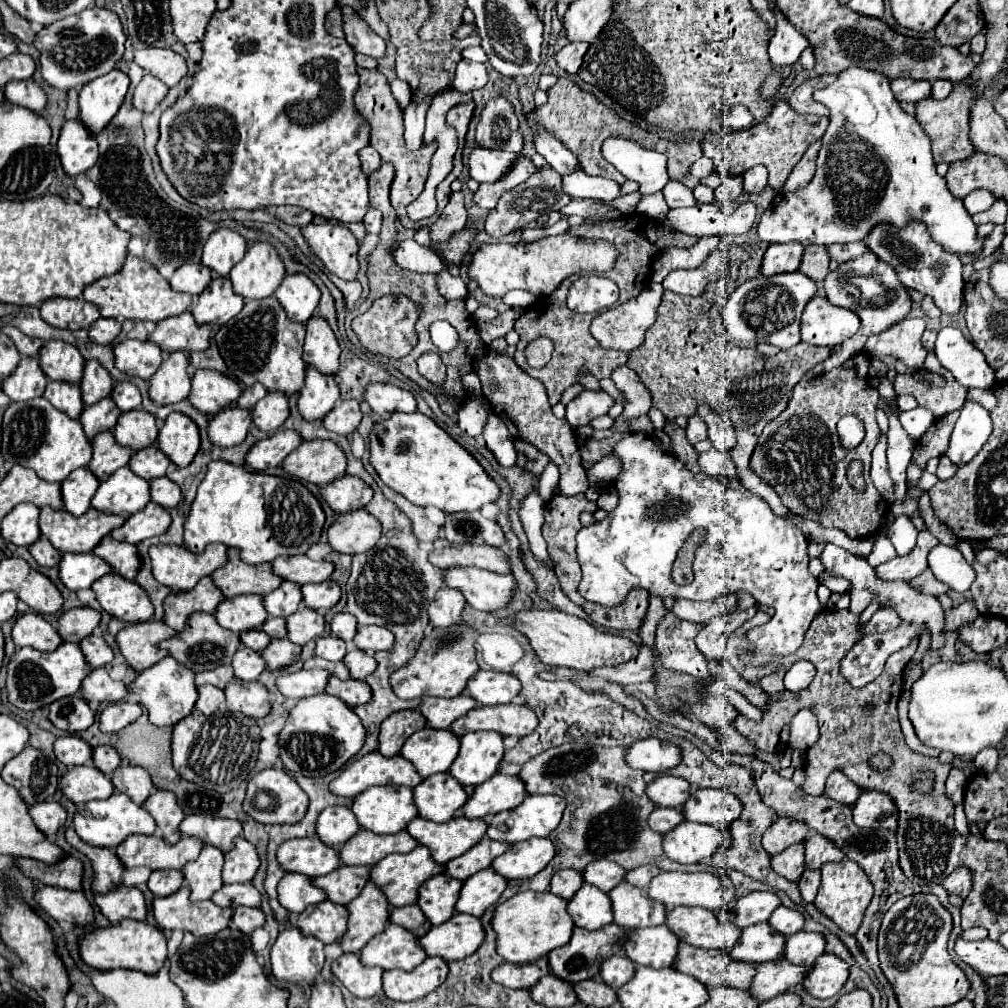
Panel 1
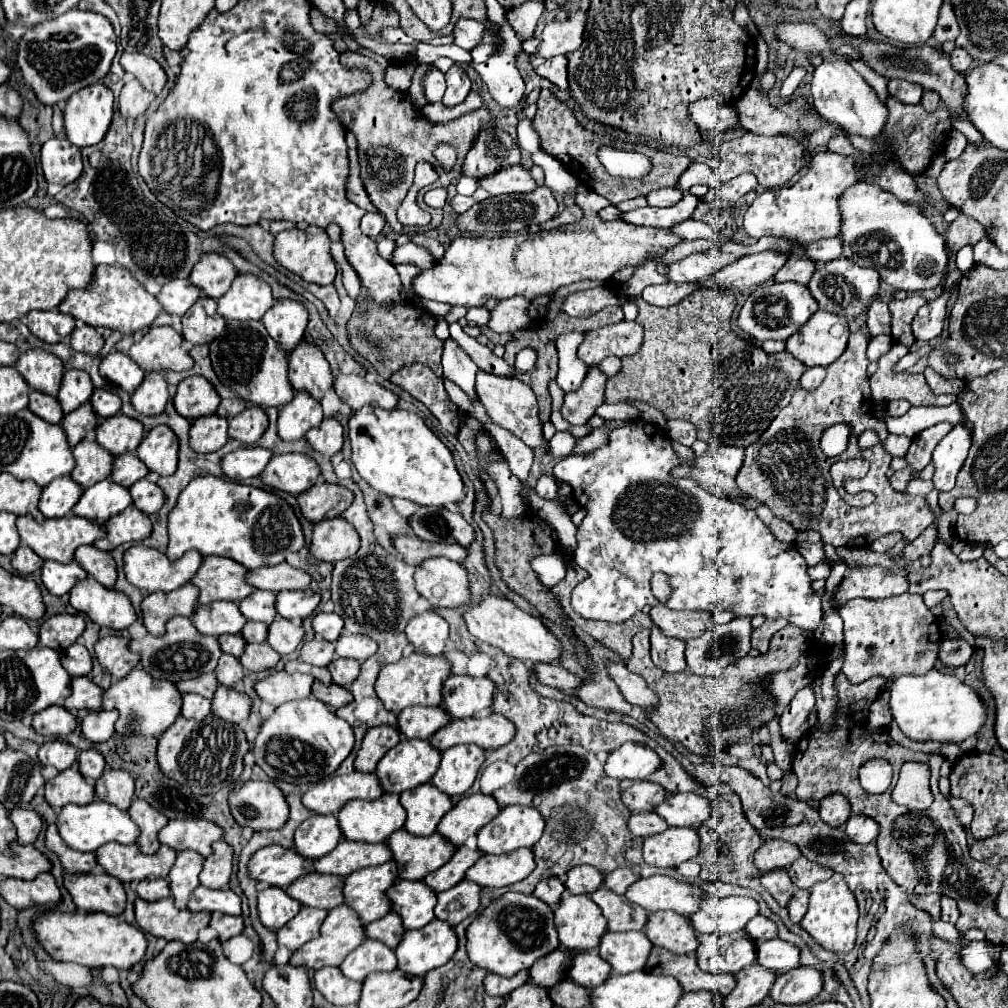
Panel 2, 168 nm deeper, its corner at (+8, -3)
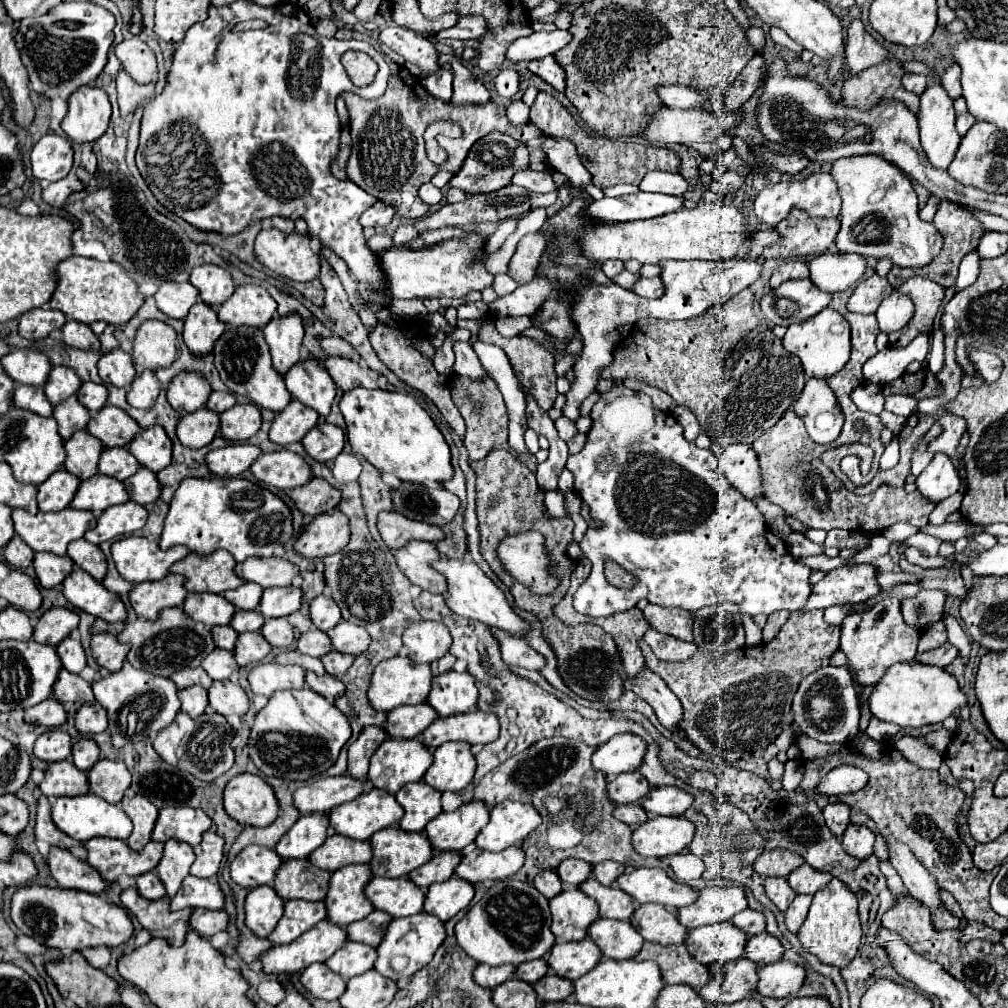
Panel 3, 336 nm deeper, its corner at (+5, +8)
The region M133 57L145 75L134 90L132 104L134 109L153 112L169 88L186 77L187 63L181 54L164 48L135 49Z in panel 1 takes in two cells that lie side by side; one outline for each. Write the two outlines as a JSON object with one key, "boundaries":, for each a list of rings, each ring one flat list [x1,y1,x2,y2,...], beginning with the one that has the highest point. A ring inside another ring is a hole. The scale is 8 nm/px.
{"boundaries":[[[135,49,133,57,133,61,143,68,145,73,152,74,170,89,187,75,185,58,170,49]],[[145,73,142,80,136,86,132,95,134,109,142,112,153,112,162,99,168,94,169,88,161,80]]]}

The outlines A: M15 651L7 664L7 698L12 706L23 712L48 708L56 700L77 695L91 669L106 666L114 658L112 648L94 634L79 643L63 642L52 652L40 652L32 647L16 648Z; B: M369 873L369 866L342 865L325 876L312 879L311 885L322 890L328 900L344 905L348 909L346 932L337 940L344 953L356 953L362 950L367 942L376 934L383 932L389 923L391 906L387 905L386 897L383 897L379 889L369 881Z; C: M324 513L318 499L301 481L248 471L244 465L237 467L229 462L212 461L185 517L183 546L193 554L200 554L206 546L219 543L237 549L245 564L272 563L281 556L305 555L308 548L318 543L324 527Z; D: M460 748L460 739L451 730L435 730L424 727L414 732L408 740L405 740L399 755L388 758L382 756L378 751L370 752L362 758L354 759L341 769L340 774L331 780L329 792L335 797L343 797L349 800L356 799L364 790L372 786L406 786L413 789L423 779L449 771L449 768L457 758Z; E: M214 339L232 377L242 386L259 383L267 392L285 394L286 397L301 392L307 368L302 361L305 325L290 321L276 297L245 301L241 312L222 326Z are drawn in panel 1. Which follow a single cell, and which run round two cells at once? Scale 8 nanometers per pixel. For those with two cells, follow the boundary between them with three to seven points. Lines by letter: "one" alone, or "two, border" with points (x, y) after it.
A: two, border (79, 643), (78, 648), (85, 662), (91, 668)
B: two, border (369, 881), (357, 894), (345, 907)
C: one
D: two, border (398, 755), (407, 759), (422, 779)
E: one

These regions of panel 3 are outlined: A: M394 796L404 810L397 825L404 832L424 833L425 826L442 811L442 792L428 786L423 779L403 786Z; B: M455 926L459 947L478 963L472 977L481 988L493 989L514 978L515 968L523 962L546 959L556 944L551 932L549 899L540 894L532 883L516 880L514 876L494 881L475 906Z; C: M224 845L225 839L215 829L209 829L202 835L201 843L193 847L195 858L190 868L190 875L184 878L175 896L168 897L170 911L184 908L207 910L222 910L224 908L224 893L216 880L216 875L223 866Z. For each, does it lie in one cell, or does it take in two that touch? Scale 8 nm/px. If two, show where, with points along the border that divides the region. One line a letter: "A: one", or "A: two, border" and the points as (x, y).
A: one
B: two, border (478, 963), (487, 963), (494, 966), (502, 963), (512, 963), (515, 966)
C: two, border (190, 875), (202, 878), (215, 878)

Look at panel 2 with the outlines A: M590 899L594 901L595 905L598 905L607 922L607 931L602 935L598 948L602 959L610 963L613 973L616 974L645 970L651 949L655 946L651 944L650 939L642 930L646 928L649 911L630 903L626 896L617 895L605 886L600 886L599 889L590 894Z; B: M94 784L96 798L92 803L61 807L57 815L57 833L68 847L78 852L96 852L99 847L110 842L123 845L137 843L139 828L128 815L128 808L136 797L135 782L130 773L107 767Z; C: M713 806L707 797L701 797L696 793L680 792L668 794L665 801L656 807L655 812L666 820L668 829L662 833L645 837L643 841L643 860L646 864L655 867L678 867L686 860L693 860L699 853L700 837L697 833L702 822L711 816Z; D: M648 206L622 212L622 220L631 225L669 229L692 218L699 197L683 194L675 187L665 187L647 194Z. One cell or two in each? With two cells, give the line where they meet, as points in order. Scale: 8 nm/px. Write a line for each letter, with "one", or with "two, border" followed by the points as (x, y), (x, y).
A: two, border (641, 929), (635, 928), (625, 931), (607, 930)
B: two, border (96, 798), (115, 804), (127, 812)
C: two, border (669, 826), (689, 826), (696, 830)
D: two, border (683, 194), (675, 204), (670, 206), (648, 206)

